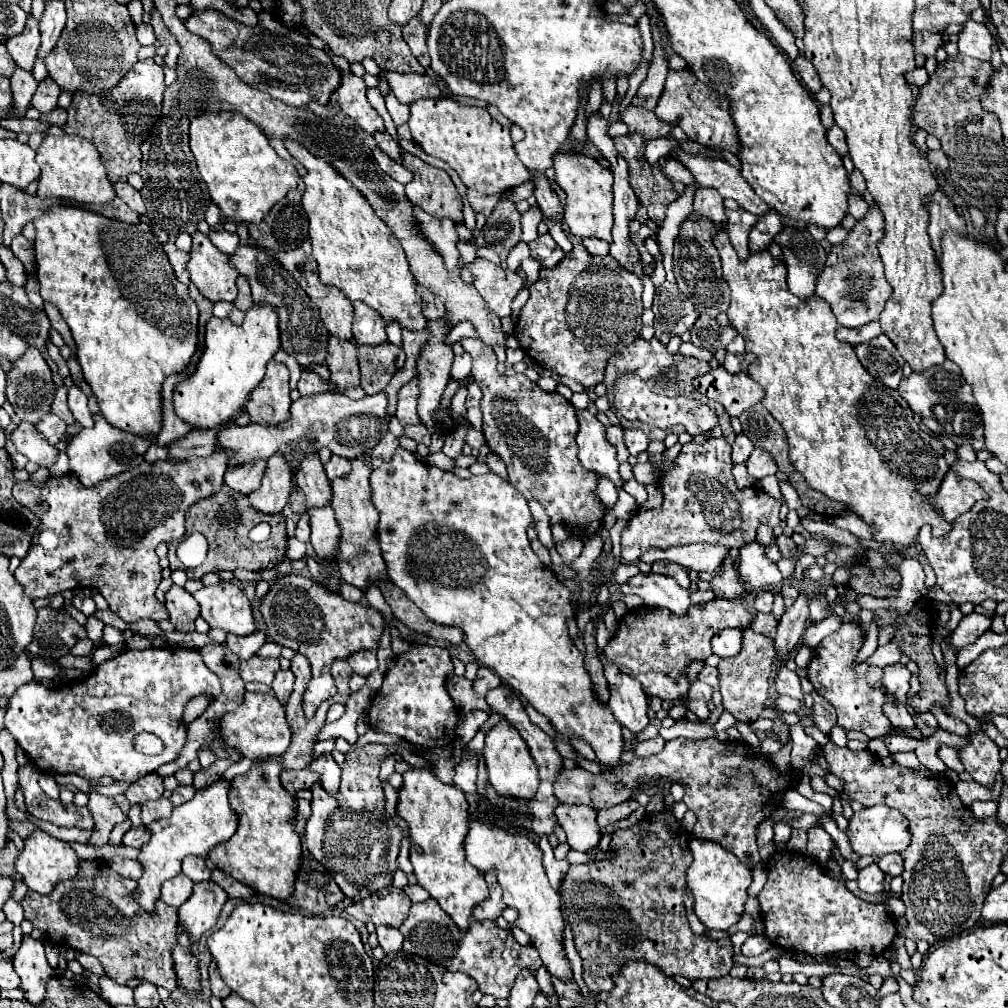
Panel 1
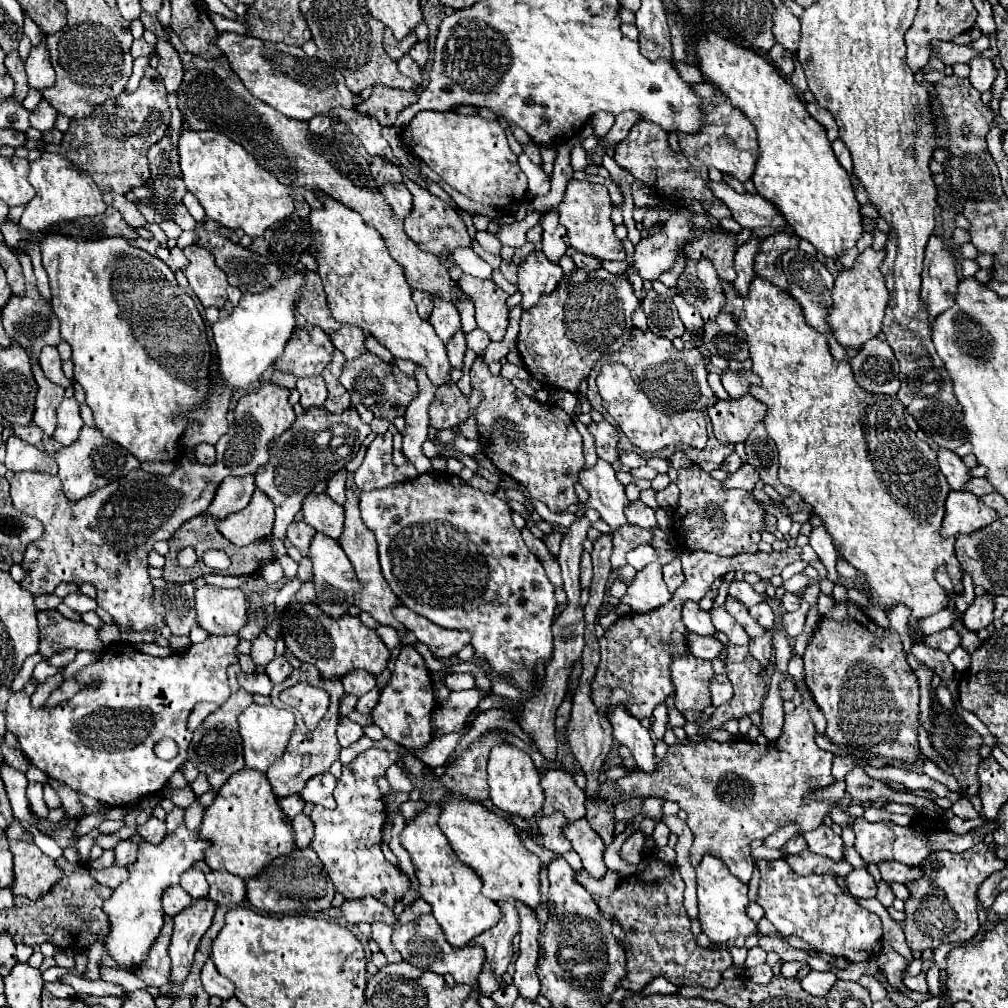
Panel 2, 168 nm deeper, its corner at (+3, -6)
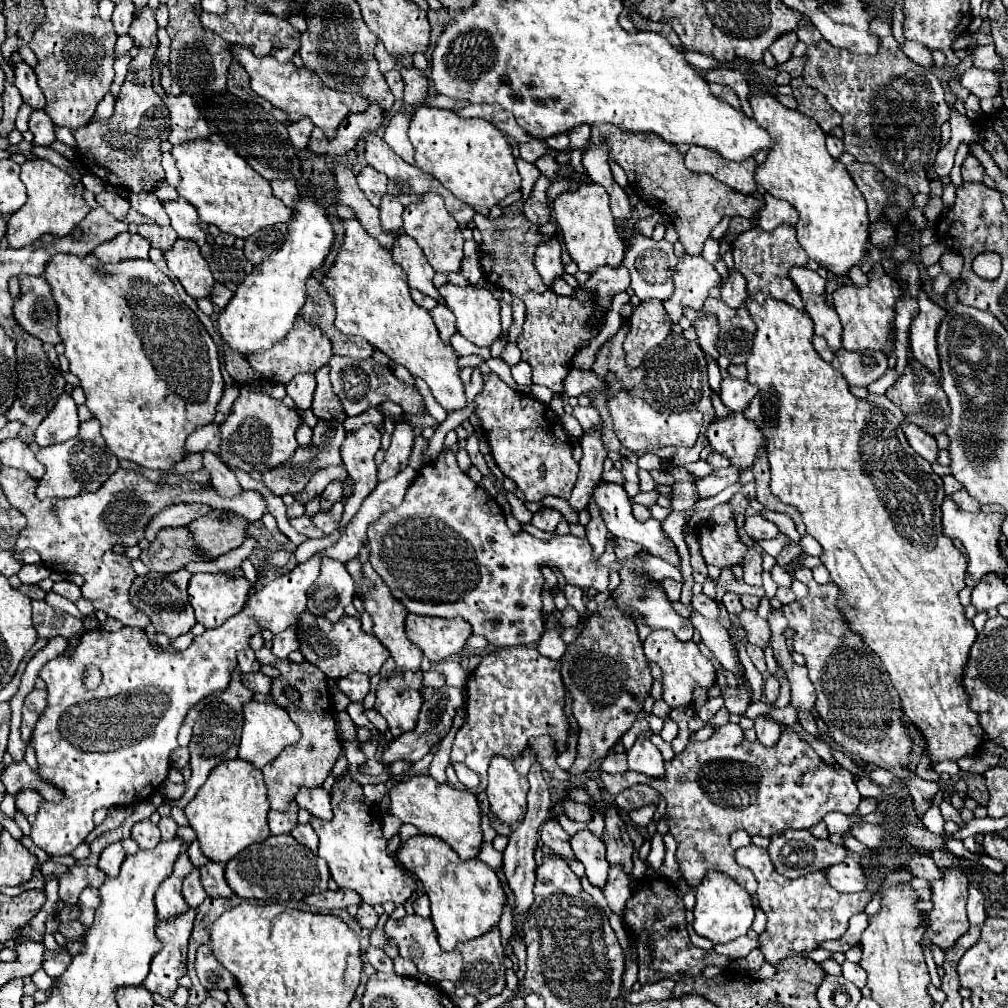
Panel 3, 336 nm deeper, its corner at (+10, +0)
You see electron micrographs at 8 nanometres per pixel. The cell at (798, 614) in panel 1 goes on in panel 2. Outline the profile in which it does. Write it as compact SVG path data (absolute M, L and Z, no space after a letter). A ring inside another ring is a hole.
M773 672L771 684L767 690L767 696L763 700L761 708L761 718L763 718L763 734L767 740L777 740L781 736L781 726L783 726L783 700L781 700L781 690L779 684L785 680L785 674Z

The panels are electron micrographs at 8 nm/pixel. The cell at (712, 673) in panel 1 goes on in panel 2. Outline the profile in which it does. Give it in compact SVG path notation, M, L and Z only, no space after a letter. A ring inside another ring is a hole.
M715 674L713 680L709 682L709 692L711 692L711 698L713 698L713 706L721 706L727 700L731 700L733 688L731 688L729 678L725 674Z

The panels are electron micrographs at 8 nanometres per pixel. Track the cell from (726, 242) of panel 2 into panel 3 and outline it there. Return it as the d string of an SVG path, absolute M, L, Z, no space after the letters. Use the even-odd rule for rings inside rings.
M686 254L678 262L672 278L676 292L668 302L664 302L664 312L668 314L670 324L678 324L686 308L702 310L708 292L714 286L720 286L720 274L712 264L702 260L702 256L692 258Z

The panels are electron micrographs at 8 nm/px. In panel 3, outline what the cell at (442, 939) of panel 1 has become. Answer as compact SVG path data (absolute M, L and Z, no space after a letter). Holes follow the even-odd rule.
M412 914L412 916L404 916L402 920L388 920L384 928L386 928L386 934L398 942L400 956L414 962L418 972L426 974L428 978L432 978L436 982L442 982L442 980L458 982L460 980L462 956L458 950L454 950L454 952L442 952L440 950L436 930L434 930L434 924L430 922L430 918L422 918L418 914Z

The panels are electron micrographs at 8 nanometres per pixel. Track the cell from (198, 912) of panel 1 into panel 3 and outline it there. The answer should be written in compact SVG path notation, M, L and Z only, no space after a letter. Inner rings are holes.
M188 910L174 920L160 922L156 926L156 936L162 942L162 950L154 956L150 974L142 984L146 990L170 998L178 988L178 978L186 974L186 946L192 932L196 910Z

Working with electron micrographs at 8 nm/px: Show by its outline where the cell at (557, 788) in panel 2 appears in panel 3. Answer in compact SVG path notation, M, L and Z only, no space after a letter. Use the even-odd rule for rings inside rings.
M562 802L564 806L564 812L570 820L576 820L576 822L590 822L592 820L592 810L590 806L586 804L580 804L580 802Z

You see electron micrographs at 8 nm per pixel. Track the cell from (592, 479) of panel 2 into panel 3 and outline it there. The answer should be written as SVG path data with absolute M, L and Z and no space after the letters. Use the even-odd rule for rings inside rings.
M600 482L596 488L594 488L594 494L592 494L594 502L598 504L600 512L602 512L602 518L604 518L604 524L606 528L610 530L612 536L616 538L624 538L624 540L632 540L636 544L640 544L648 554L652 556L658 556L666 562L670 562L672 566L680 566L680 556L678 556L678 550L674 546L674 542L664 536L662 528L660 528L660 522L650 518L646 522L638 522L634 516L632 516L632 502L628 498L628 494L624 492L624 488L620 484L606 484L606 482Z

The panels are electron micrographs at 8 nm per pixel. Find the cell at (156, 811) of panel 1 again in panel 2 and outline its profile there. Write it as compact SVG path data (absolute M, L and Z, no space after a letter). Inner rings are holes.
M151 816L151 818L149 818L145 824L141 824L137 830L139 830L139 834L141 834L141 838L143 838L143 840L153 842L153 844L161 842L161 840L163 840L163 836L167 834L165 820L157 820L155 816Z

